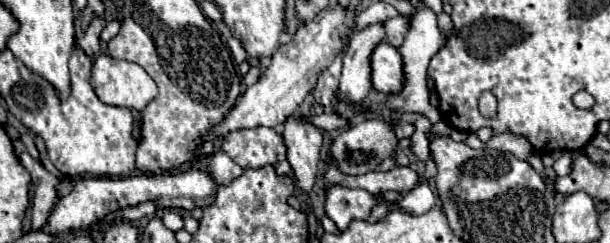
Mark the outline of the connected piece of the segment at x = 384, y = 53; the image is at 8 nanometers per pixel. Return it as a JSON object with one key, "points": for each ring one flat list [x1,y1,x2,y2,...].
{"points":[[380,43,372,53,372,85,384,93,398,93,404,87,404,61,396,47]]}

